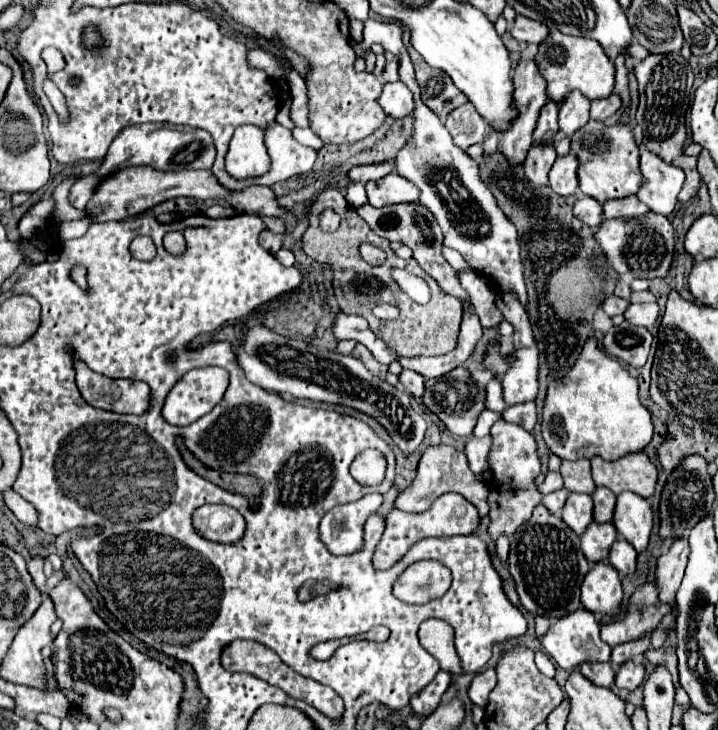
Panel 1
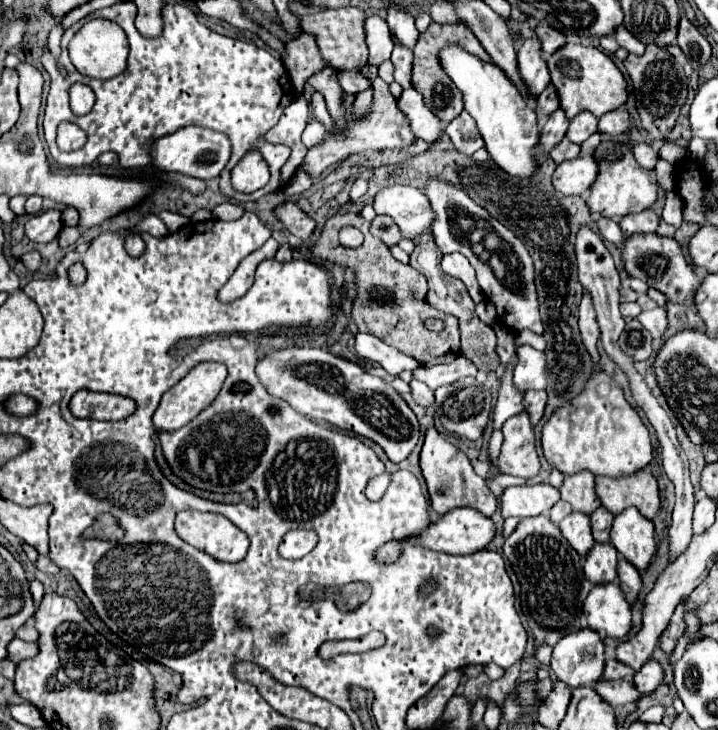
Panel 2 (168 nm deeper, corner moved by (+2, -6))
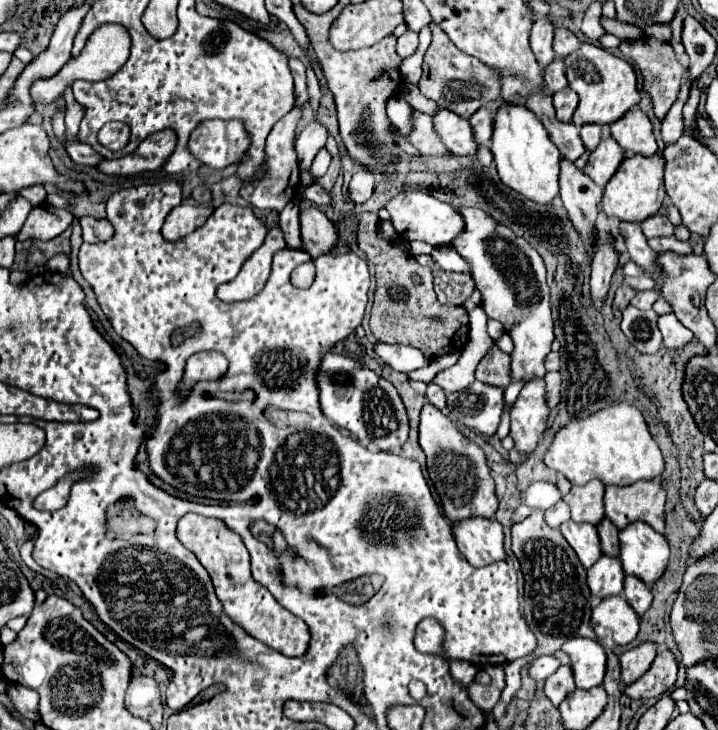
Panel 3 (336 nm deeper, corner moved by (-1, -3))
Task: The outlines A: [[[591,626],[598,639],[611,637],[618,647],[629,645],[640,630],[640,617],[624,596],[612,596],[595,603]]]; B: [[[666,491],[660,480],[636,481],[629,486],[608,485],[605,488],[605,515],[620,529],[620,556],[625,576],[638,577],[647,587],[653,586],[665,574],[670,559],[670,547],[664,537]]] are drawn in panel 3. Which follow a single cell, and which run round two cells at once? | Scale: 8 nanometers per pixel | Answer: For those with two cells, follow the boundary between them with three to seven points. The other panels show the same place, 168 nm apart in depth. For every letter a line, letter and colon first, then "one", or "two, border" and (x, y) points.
A: one
B: two, border (620, 530), (631, 522), (641, 521), (663, 534)

